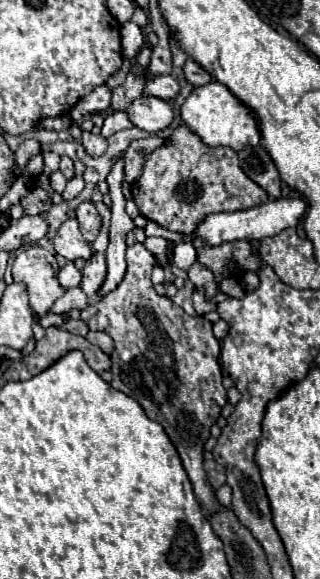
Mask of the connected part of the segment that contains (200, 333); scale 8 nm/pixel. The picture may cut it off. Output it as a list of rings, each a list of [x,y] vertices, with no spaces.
[[[135,243],[127,247],[125,253],[127,259],[127,273],[123,281],[117,285],[115,291],[99,297],[97,301],[91,301],[85,309],[81,309],[81,319],[87,323],[93,331],[105,331],[115,341],[115,351],[111,353],[111,373],[113,381],[111,385],[125,395],[133,397],[145,413],[161,423],[169,439],[179,451],[179,457],[183,461],[183,467],[193,483],[195,495],[201,501],[203,509],[211,515],[215,509],[219,509],[219,501],[215,497],[213,487],[209,487],[205,469],[203,469],[203,443],[209,439],[209,429],[217,421],[221,407],[227,403],[227,391],[221,385],[221,365],[219,365],[219,341],[213,337],[211,323],[203,317],[191,317],[183,309],[179,309],[169,297],[159,297],[151,283],[151,271],[155,265],[155,257],[141,245]]]

